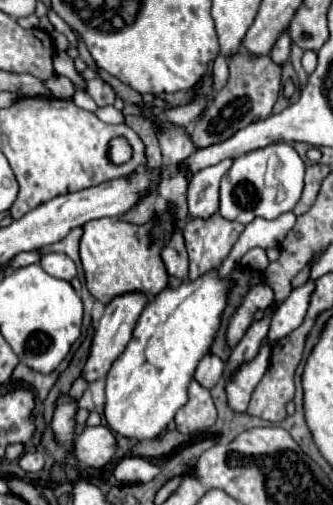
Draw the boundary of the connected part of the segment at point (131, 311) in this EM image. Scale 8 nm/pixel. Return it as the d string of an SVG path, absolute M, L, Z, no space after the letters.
M131 292L131 294L123 294L113 298L103 312L103 318L97 324L95 336L91 340L91 348L89 348L89 358L83 366L83 378L87 382L93 382L97 378L105 378L105 374L109 372L109 366L115 362L115 358L121 354L121 350L125 350L131 334L133 334L133 326L137 324L137 318L141 316L141 310L145 308L147 298L141 292Z

